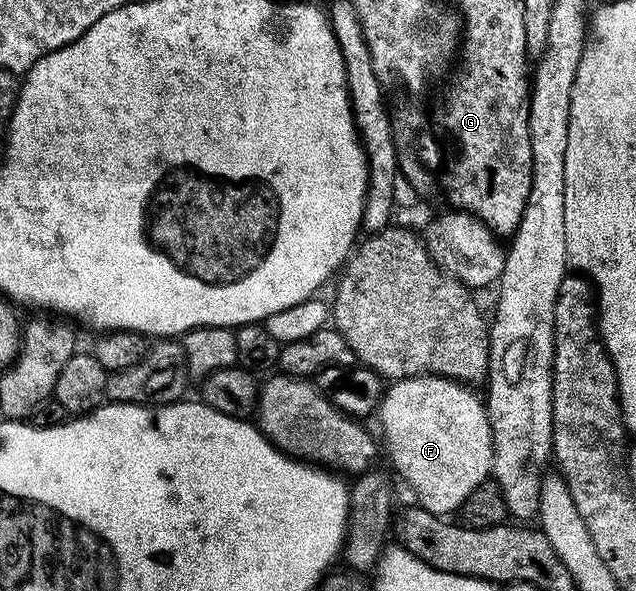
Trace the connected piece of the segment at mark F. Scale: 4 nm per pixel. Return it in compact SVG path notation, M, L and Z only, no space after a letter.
M417 376L394 380L384 390L379 406L381 429L389 444L393 465L417 492L416 504L438 515L453 515L480 484L493 473L493 435L489 426L486 402L476 397L468 384L440 376Z

